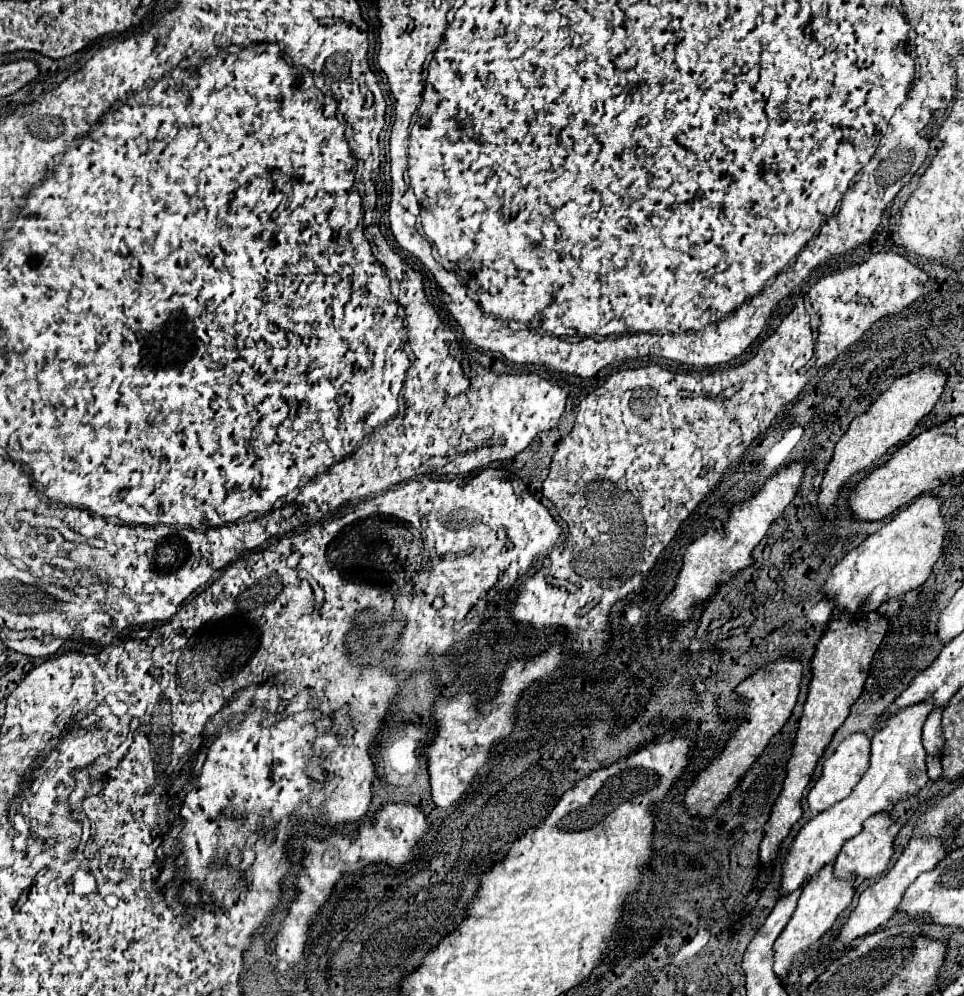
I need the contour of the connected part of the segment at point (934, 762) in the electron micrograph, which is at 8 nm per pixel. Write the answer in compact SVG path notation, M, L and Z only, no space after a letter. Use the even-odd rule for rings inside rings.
M927 756L926 766L929 779L936 780L940 778L940 775L942 773L942 764L940 758Z

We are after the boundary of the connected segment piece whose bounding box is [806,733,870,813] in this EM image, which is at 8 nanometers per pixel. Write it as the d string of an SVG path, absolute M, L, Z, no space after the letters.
M854 733L854 735L846 737L838 745L838 749L824 761L822 775L806 797L806 803L814 813L822 813L822 811L830 809L834 803L842 801L844 797L848 797L848 793L852 793L852 785L856 785L856 781L860 779L860 773L864 773L864 769L868 769L868 749L870 749L870 739L864 733Z

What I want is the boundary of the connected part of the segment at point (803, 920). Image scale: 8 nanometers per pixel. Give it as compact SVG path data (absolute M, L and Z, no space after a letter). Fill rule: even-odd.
M834 863L824 865L824 869L820 869L820 873L816 877L812 877L798 899L798 905L788 921L788 925L784 927L784 931L778 935L776 943L774 943L774 955L776 955L776 963L774 963L774 973L782 979L788 975L788 969L792 967L792 963L798 959L800 953L806 953L810 947L814 947L824 933L834 925L834 921L838 919L838 915L850 905L852 897L854 897L854 879L838 879L834 875Z

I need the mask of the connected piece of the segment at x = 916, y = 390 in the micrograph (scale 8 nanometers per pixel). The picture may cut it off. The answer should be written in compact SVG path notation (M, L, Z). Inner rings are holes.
M924 365L920 369L914 369L912 373L894 379L892 385L868 407L868 411L858 415L850 423L844 437L836 443L832 461L828 463L828 471L826 471L826 477L820 487L818 509L822 513L830 513L830 519L832 519L834 511L830 511L830 509L834 509L834 501L840 493L842 483L848 481L848 477L872 467L878 457L888 453L890 447L904 443L908 439L908 435L912 433L916 423L934 409L936 401L940 399L942 391L944 391L946 379L948 379L948 375L940 367Z

